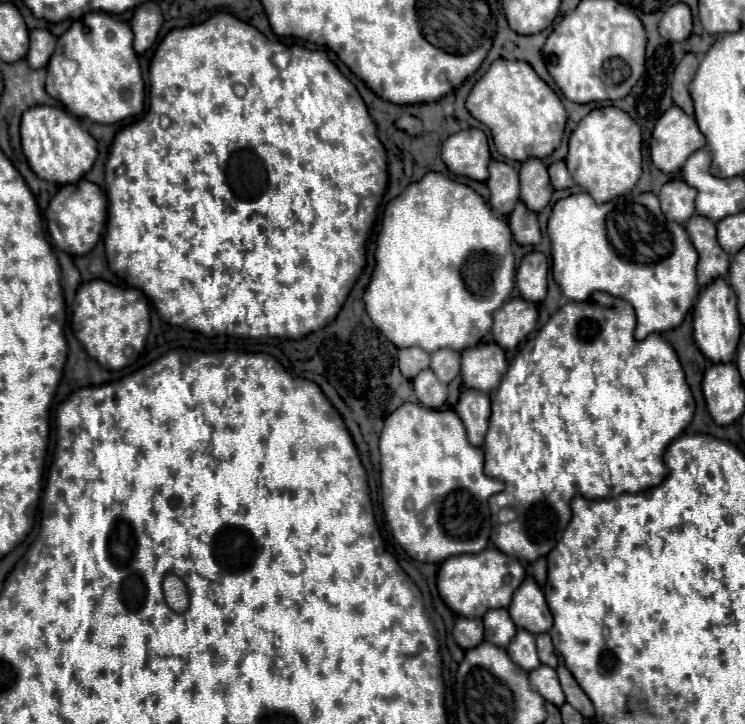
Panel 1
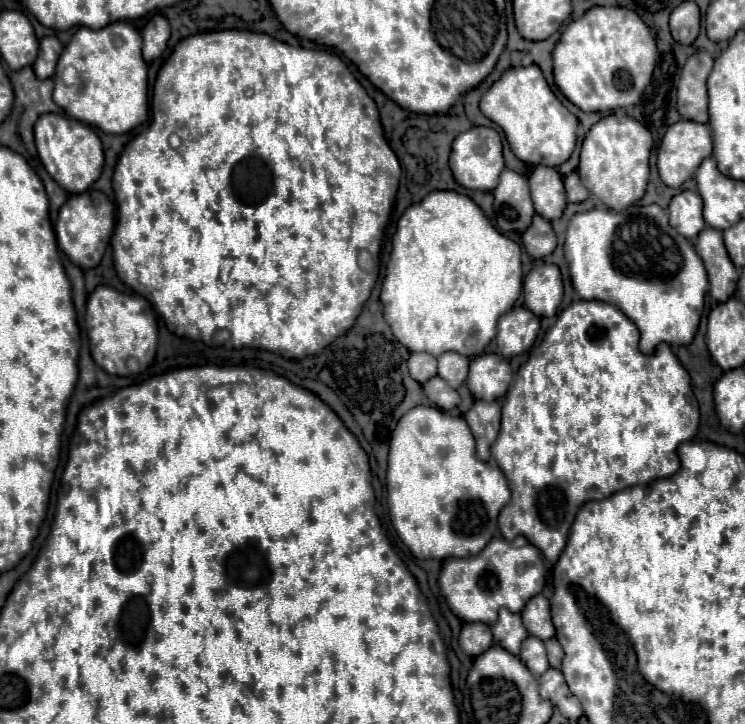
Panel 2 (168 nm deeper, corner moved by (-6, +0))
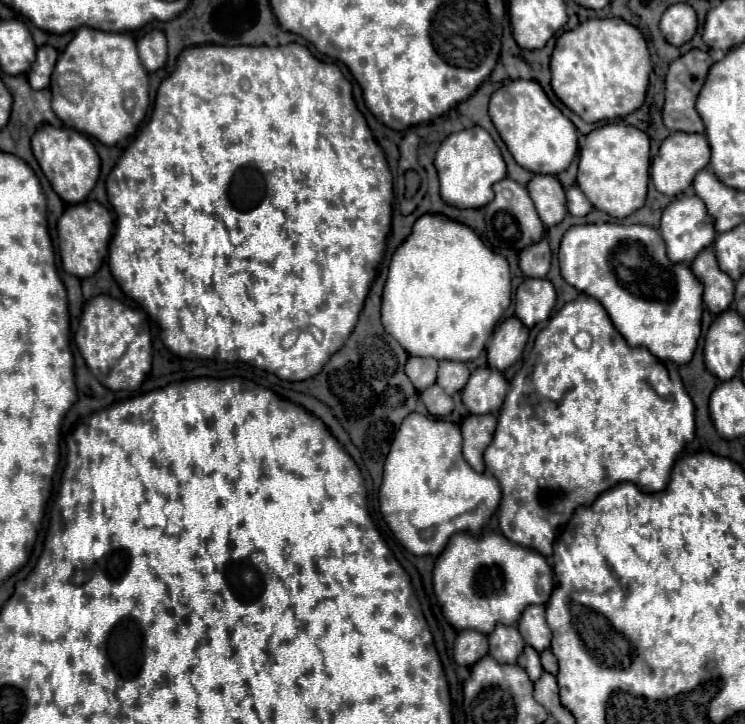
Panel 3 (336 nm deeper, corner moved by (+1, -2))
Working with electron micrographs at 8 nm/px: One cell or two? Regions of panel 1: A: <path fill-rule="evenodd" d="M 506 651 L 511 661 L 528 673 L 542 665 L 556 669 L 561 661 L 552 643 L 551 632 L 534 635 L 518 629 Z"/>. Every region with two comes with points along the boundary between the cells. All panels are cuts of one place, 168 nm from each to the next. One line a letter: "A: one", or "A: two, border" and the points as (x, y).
A: two, border (536, 635), (535, 647), (541, 665)

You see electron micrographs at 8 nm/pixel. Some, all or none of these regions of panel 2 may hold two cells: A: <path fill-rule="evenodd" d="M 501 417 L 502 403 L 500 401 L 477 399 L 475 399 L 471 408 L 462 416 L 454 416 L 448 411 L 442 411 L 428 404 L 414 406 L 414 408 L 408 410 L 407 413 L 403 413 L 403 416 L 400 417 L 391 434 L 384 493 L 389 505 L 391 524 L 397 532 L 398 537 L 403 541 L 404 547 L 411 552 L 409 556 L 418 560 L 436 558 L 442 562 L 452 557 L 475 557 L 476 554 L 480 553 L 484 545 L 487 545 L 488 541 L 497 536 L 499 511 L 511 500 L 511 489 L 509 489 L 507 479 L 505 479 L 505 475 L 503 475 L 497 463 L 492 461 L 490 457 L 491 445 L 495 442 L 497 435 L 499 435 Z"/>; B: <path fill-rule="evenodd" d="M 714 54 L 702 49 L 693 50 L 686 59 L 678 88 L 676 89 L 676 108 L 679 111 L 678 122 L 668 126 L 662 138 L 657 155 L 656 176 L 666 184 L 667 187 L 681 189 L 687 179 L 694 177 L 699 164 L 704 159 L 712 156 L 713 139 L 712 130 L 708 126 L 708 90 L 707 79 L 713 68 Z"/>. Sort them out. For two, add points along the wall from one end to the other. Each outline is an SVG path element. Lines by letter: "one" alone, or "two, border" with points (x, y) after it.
A: two, border (462, 416), (472, 433), (476, 454), (485, 461), (490, 460)
B: two, border (680, 119), (687, 118), (693, 119), (696, 122), (707, 123)

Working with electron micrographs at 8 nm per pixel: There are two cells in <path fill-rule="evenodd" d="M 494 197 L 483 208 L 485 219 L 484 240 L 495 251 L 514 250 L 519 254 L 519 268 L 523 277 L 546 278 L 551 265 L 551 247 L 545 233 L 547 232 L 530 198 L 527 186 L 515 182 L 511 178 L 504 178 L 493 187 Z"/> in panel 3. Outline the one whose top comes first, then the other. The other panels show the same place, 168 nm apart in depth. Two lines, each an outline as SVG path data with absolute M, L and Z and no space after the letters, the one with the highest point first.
M504 178L501 182L496 183L493 187L494 197L483 208L485 219L484 240L487 245L495 251L514 250L516 254L532 246L532 243L540 242L547 232L538 216L538 211L534 207L534 201L530 198L527 186L515 182L511 178Z
M546 237L519 253L519 268L523 277L546 278L551 265L551 247Z

